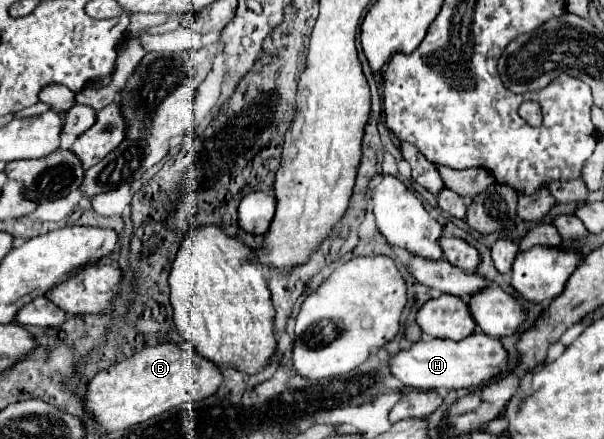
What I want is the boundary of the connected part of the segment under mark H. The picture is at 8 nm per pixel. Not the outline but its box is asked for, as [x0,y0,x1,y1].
[390,334,506,390]

